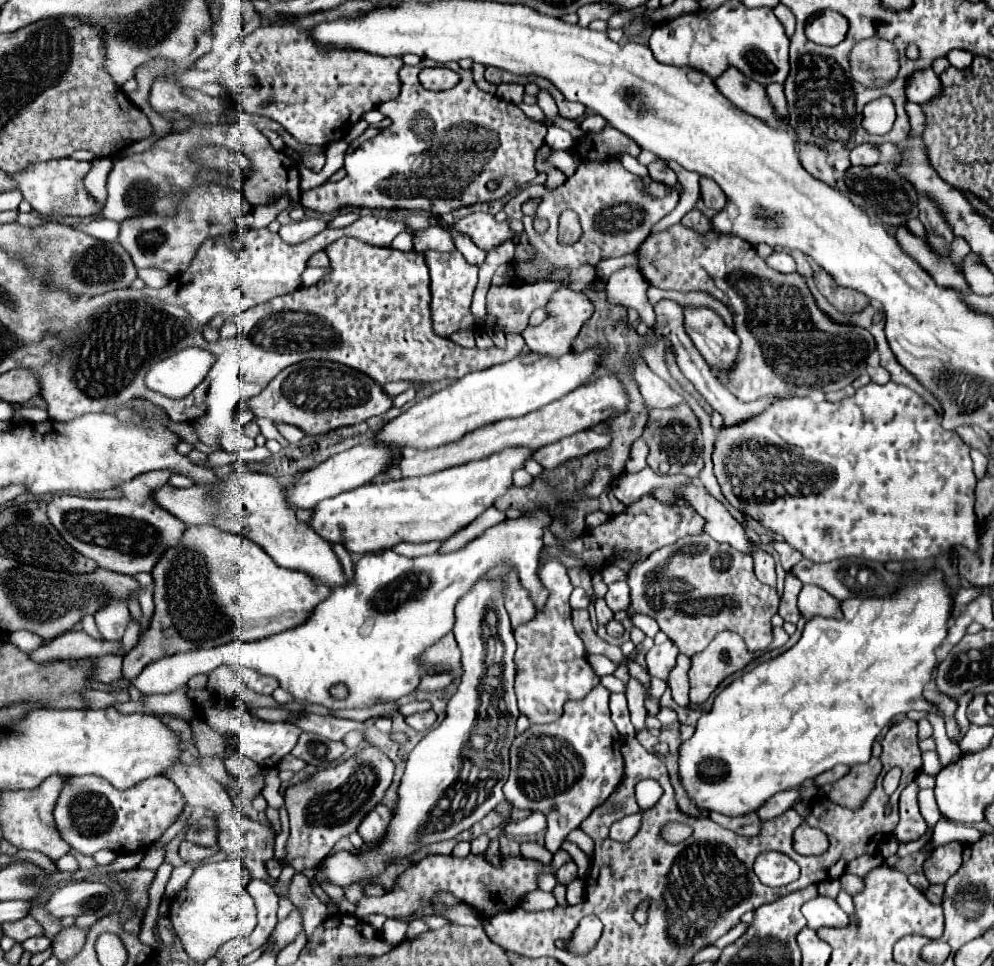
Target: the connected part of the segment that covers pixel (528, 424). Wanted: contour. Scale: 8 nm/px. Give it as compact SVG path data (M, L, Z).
M602 376L594 384L578 386L578 390L572 390L566 394L566 398L558 398L542 410L534 410L530 414L524 414L520 418L508 418L502 422L494 422L490 426L482 426L466 438L460 438L458 442L434 448L434 450L418 450L414 456L404 456L398 464L390 464L386 474L380 476L380 480L394 480L394 478L412 478L422 474L436 474L438 470L448 470L450 466L460 466L472 460L482 460L498 450L510 448L510 446L526 446L530 450L538 450L542 446L548 446L564 436L576 434L580 430L588 430L606 418L622 412L626 408L626 394L622 390L622 384L616 376Z

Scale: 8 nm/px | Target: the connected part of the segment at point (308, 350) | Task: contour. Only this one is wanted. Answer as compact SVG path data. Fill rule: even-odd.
M340 238L326 248L326 254L332 262L332 272L326 280L316 286L298 288L292 294L274 298L262 306L254 306L242 312L240 318L240 334L238 340L246 348L248 346L248 364L254 366L256 382L268 384L276 374L280 374L286 366L302 362L302 360L334 360L354 370L362 370L370 378L374 378L380 386L392 380L414 380L414 382L434 382L452 378L458 380L470 372L486 370L494 364L508 362L516 358L516 354L524 346L524 338L520 334L508 334L508 348L462 348L450 342L448 338L440 338L434 334L430 324L430 278L426 270L424 254L418 252L400 252L394 248L380 248L366 244L358 238ZM248 318L258 318L254 324L248 324Z

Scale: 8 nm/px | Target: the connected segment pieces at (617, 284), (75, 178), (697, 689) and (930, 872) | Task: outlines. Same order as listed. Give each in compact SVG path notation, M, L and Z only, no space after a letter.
M630 268L630 270L620 270L608 278L606 296L612 306L624 306L624 308L638 310L642 322L654 334L654 310L648 304L646 288L648 288L646 278L642 278L638 270Z
M62 158L34 164L28 170L16 174L14 180L24 200L28 200L32 210L42 216L98 216L102 212L102 202L92 198L84 188L84 176L90 172L90 168L92 162Z
M724 630L714 636L706 650L690 660L690 702L702 704L726 676L742 670L752 660L752 654L738 634Z
M948 842L940 848L936 848L928 858L924 860L924 876L930 884L944 884L962 864L962 844L960 842Z

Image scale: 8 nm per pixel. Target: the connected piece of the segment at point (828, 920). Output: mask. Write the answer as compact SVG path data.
M816 896L802 906L802 914L808 920L808 928L818 930L820 926L846 926L850 922L848 914L836 904L836 900L826 896Z

